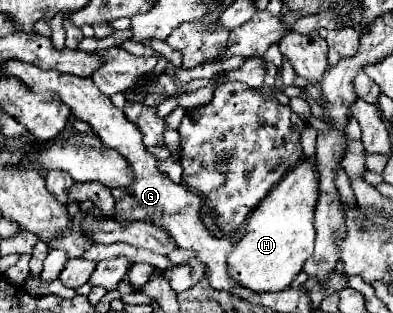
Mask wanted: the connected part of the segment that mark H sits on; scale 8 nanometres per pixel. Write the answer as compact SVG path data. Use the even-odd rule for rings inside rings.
M304 159L290 169L278 185L258 203L246 221L244 235L228 255L228 275L242 287L256 293L284 291L302 271L304 261L314 251L314 221L312 213L318 201L318 175L314 163Z

